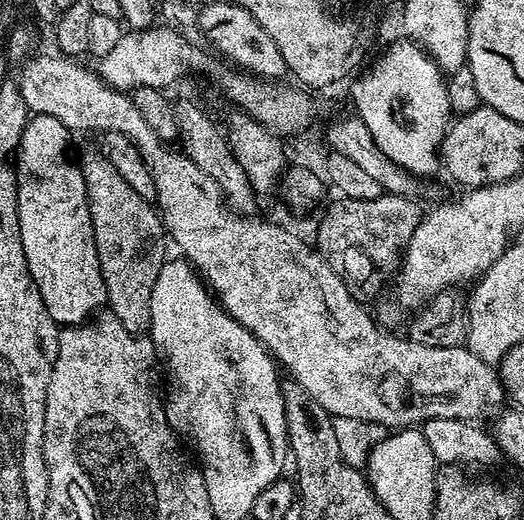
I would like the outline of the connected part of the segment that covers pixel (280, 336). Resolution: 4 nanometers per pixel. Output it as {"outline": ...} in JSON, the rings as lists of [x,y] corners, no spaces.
{"outline":[[[33,54],[21,66],[25,67],[20,71],[18,82],[22,101],[26,101],[29,112],[32,115],[58,117],[58,121],[62,121],[62,125],[66,125],[72,133],[117,131],[130,137],[152,170],[152,180],[156,185],[154,203],[162,212],[167,238],[171,242],[173,239],[180,250],[177,252],[203,276],[228,315],[267,347],[269,355],[283,370],[285,367],[292,371],[294,382],[302,385],[302,389],[306,389],[306,393],[310,393],[310,397],[314,397],[314,401],[318,401],[318,405],[322,405],[329,415],[357,418],[358,421],[377,423],[387,429],[408,429],[413,425],[423,425],[430,419],[476,421],[479,415],[492,410],[495,412],[501,406],[499,403],[506,399],[506,392],[497,368],[491,362],[476,356],[464,345],[432,348],[415,343],[409,337],[399,339],[391,335],[388,332],[391,330],[381,326],[370,311],[352,296],[353,288],[315,246],[307,247],[294,232],[276,223],[252,219],[256,217],[232,210],[224,202],[214,177],[202,173],[202,169],[198,169],[198,165],[194,165],[183,150],[159,139],[125,92],[116,91],[100,79],[91,66],[83,67],[80,64],[83,62],[75,58],[51,54]]]}

